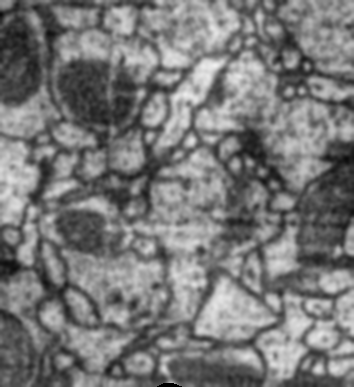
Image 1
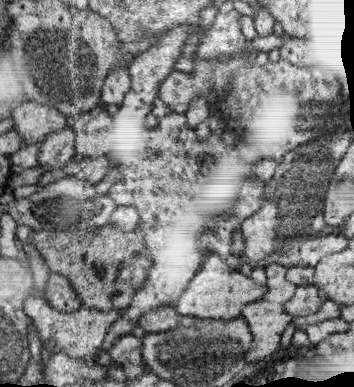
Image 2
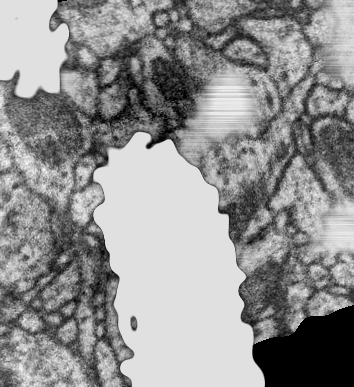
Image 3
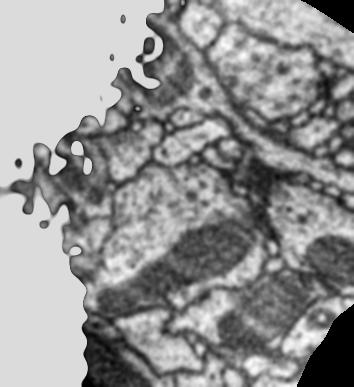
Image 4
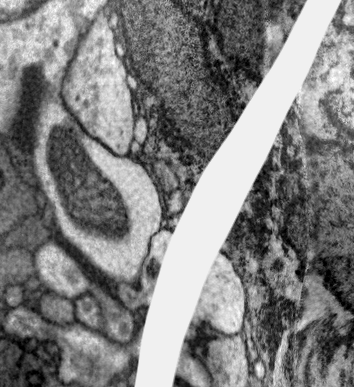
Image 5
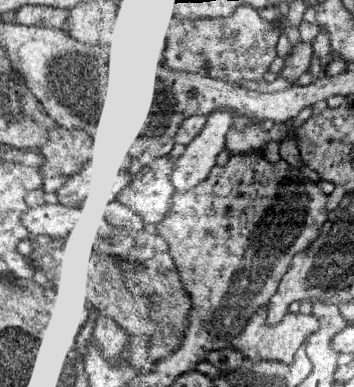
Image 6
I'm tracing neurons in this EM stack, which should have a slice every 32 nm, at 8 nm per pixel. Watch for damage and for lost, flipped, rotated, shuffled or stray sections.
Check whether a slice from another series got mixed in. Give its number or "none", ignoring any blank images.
5

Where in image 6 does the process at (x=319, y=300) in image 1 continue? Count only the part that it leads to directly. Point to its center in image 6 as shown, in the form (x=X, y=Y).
(x=352, y=312)

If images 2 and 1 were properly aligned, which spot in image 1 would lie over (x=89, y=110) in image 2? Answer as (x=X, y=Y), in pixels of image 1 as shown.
(x=124, y=135)

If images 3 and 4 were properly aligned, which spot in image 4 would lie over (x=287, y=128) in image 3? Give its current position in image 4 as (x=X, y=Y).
(x=88, y=303)

